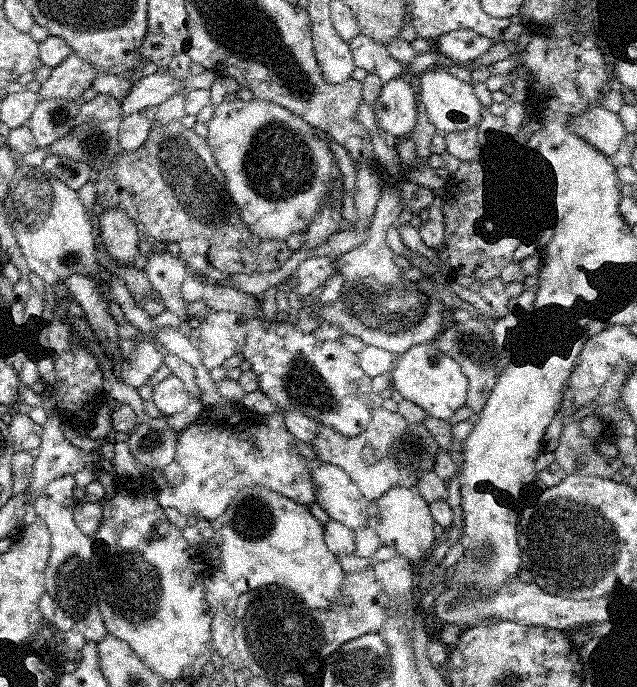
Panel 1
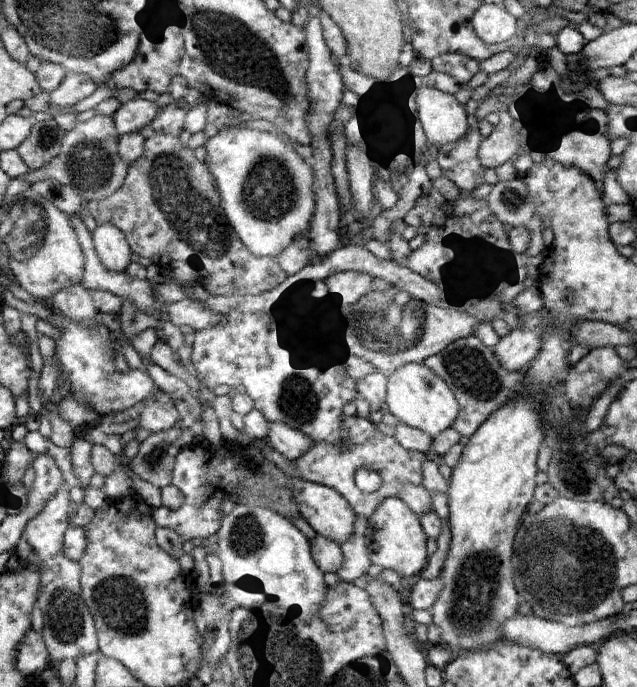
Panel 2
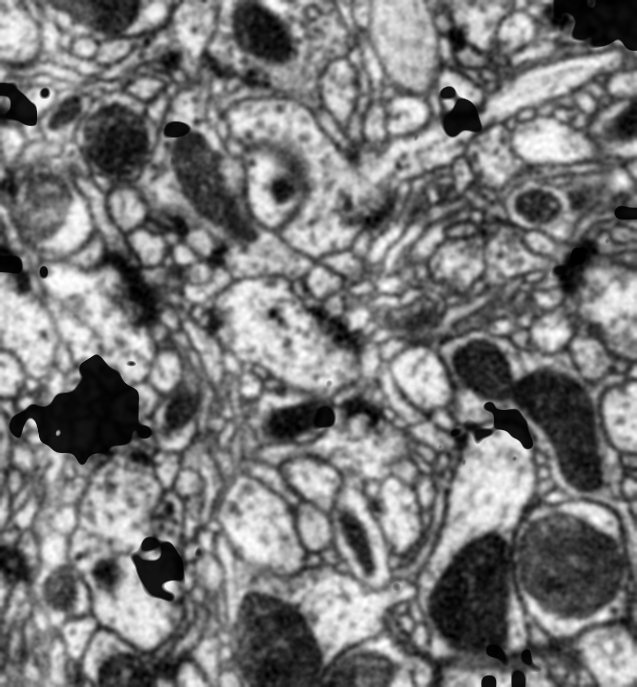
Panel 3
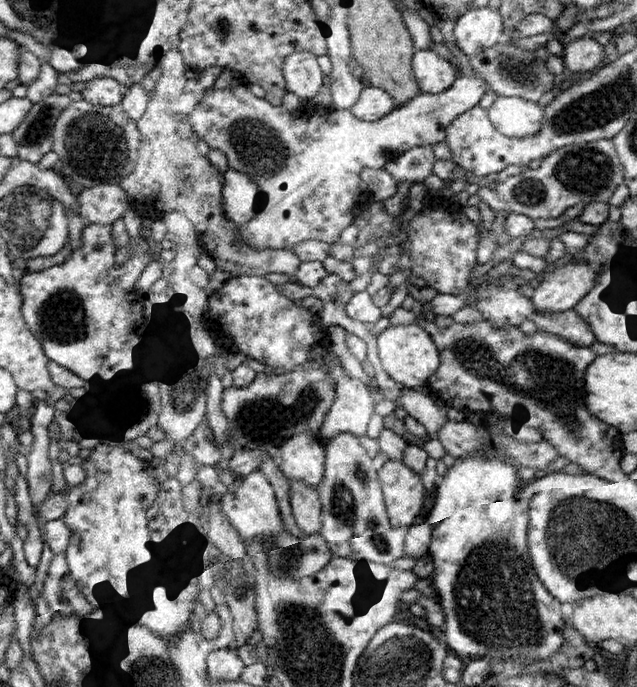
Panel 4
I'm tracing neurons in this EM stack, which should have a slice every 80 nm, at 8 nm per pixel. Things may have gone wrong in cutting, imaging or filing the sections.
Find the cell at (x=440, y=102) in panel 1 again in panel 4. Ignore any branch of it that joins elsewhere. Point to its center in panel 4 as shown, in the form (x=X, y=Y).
(x=435, y=74)

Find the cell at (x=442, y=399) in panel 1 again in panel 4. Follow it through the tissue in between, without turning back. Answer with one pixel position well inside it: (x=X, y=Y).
(x=408, y=354)

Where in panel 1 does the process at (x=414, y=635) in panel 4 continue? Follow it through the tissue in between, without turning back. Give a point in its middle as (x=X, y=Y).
(x=356, y=678)

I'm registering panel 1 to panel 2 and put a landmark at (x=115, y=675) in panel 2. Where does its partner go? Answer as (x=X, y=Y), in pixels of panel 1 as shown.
(x=122, y=652)

